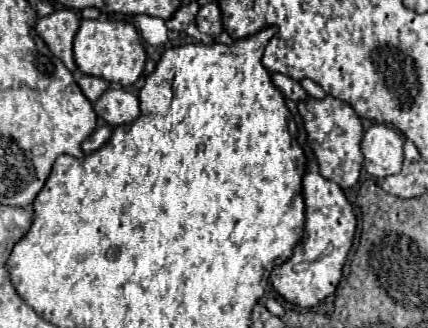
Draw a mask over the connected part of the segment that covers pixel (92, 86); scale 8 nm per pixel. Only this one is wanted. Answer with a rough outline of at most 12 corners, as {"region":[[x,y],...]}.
{"region":[[81,74],[77,80],[87,100],[95,102],[109,82]]}

